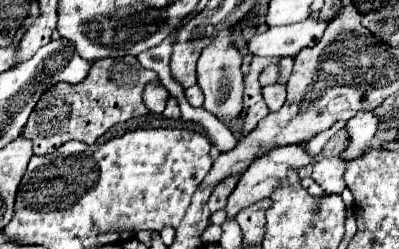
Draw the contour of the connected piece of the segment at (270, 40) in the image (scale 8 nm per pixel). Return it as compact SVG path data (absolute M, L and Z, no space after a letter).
M310 17L308 21L286 27L270 27L266 33L256 33L248 41L248 51L258 57L272 57L272 55L296 57L300 49L320 41L324 29L326 21L318 17Z

